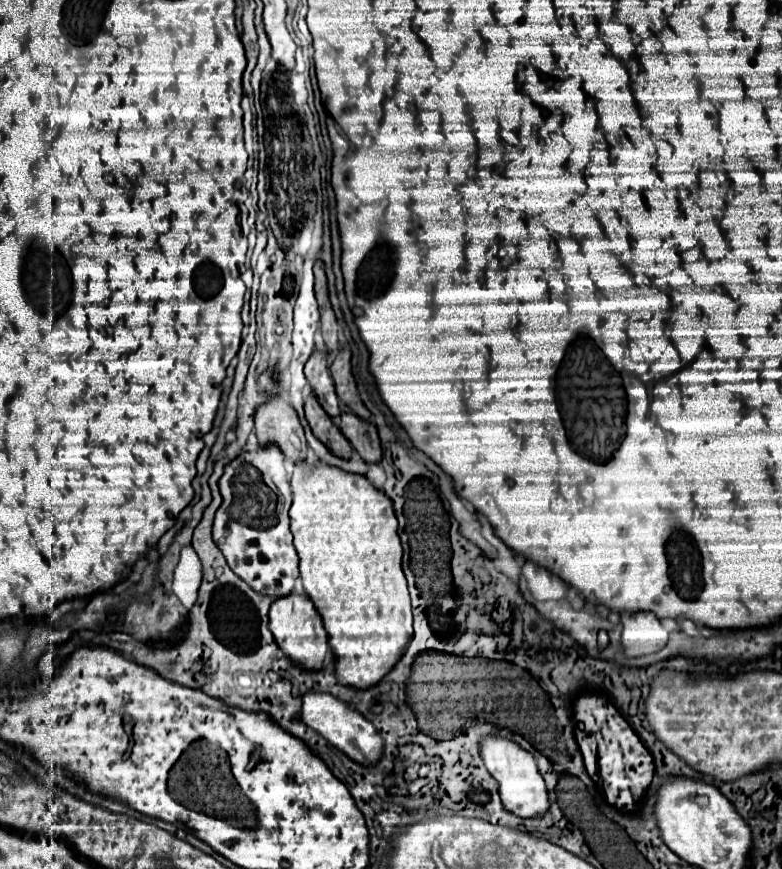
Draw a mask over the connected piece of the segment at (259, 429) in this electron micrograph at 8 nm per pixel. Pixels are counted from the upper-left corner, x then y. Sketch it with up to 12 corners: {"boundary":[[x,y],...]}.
{"boundary":[[285,397],[257,409],[259,445],[289,463],[307,457],[303,427]]}

